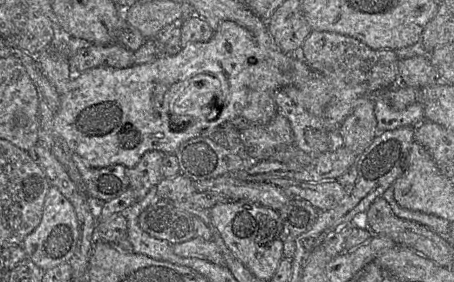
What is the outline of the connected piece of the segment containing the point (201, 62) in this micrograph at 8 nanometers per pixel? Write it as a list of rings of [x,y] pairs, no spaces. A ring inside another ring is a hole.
[[[223,21],[214,30],[207,42],[189,43],[173,56],[164,56],[153,62],[132,65],[125,69],[96,67],[75,74],[60,96],[60,106],[53,119],[54,131],[91,168],[113,165],[134,168],[149,151],[174,154],[185,142],[210,137],[225,124],[234,124],[241,131],[246,126],[265,124],[277,113],[273,96],[277,89],[287,85],[296,87],[305,97],[306,110],[323,118],[321,94],[333,85],[332,94],[338,97],[338,114],[328,114],[329,126],[339,126],[353,111],[362,96],[338,77],[324,77],[312,70],[304,60],[294,62],[291,77],[285,77],[269,63],[262,54],[251,33],[232,21]],[[172,107],[184,107],[186,115],[177,115],[172,122]]]

